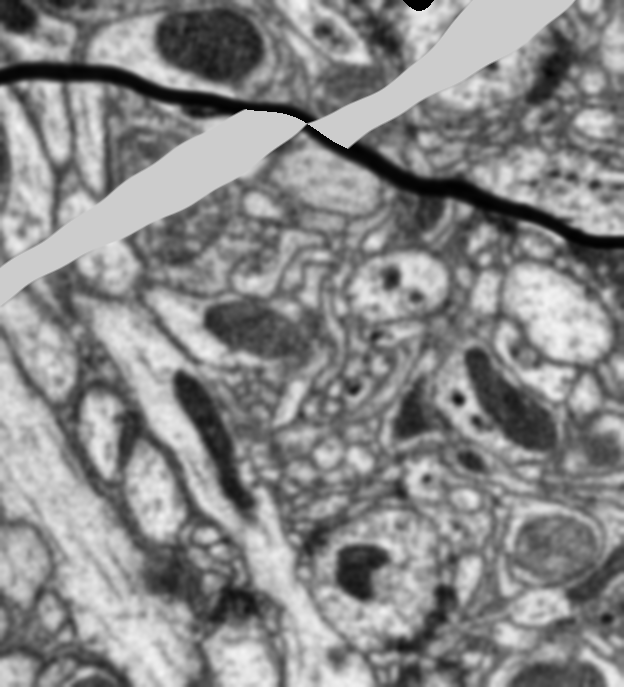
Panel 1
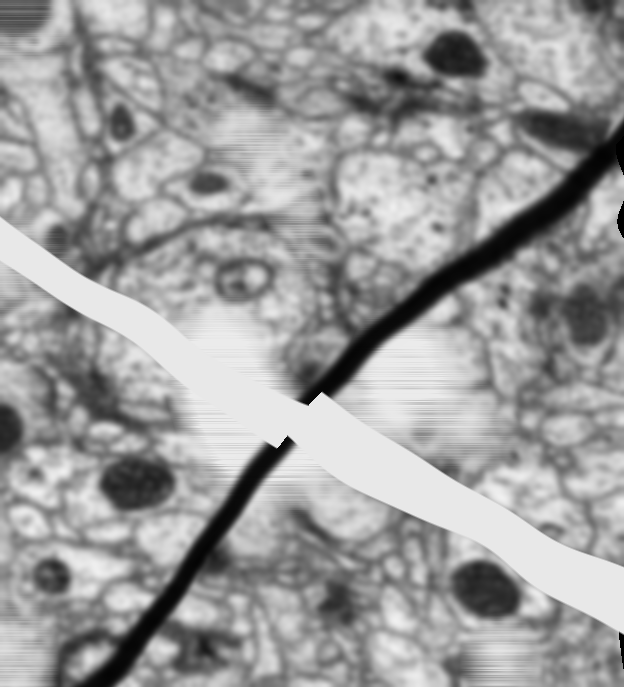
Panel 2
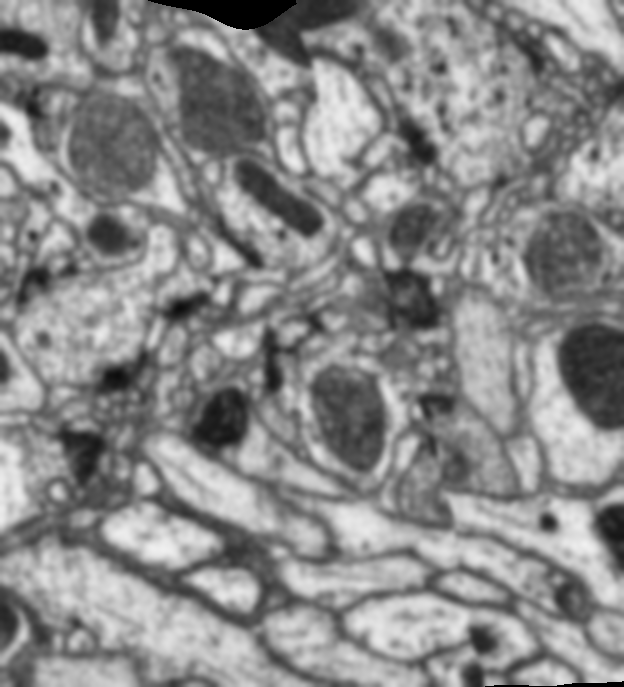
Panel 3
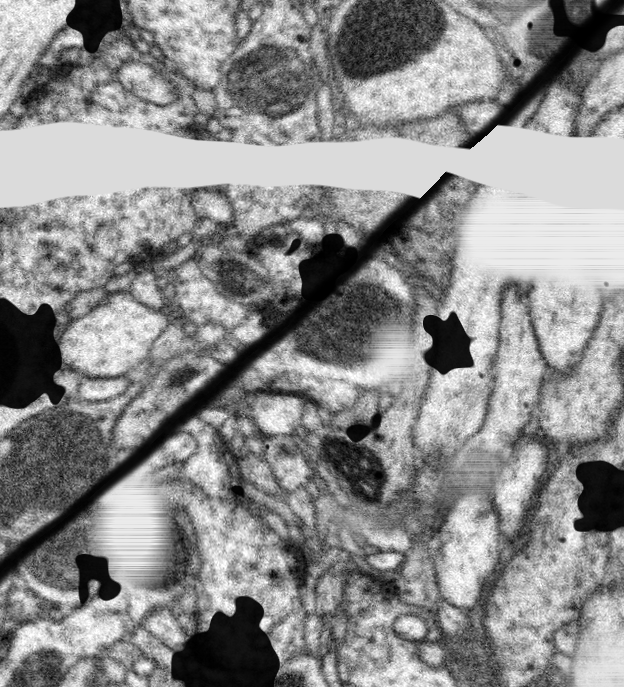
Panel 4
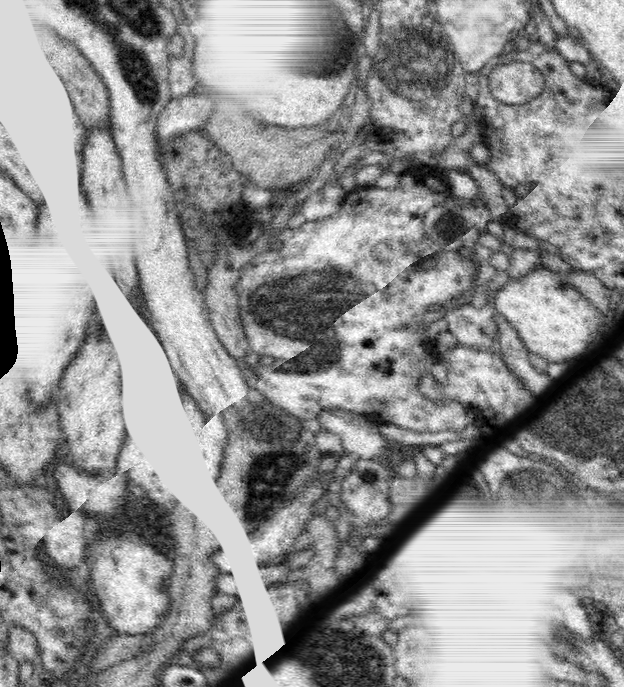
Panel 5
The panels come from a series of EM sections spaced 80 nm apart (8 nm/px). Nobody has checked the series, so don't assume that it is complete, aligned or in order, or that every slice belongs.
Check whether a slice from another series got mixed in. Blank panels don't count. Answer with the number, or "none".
2

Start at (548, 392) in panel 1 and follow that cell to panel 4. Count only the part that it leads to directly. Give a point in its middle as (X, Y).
(95, 389)

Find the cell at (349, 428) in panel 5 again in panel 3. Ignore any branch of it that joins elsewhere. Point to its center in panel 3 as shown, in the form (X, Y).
(239, 343)

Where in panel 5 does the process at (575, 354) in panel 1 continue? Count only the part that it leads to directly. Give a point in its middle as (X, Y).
(555, 322)

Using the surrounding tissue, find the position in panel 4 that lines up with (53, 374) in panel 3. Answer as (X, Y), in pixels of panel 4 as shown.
(294, 630)

